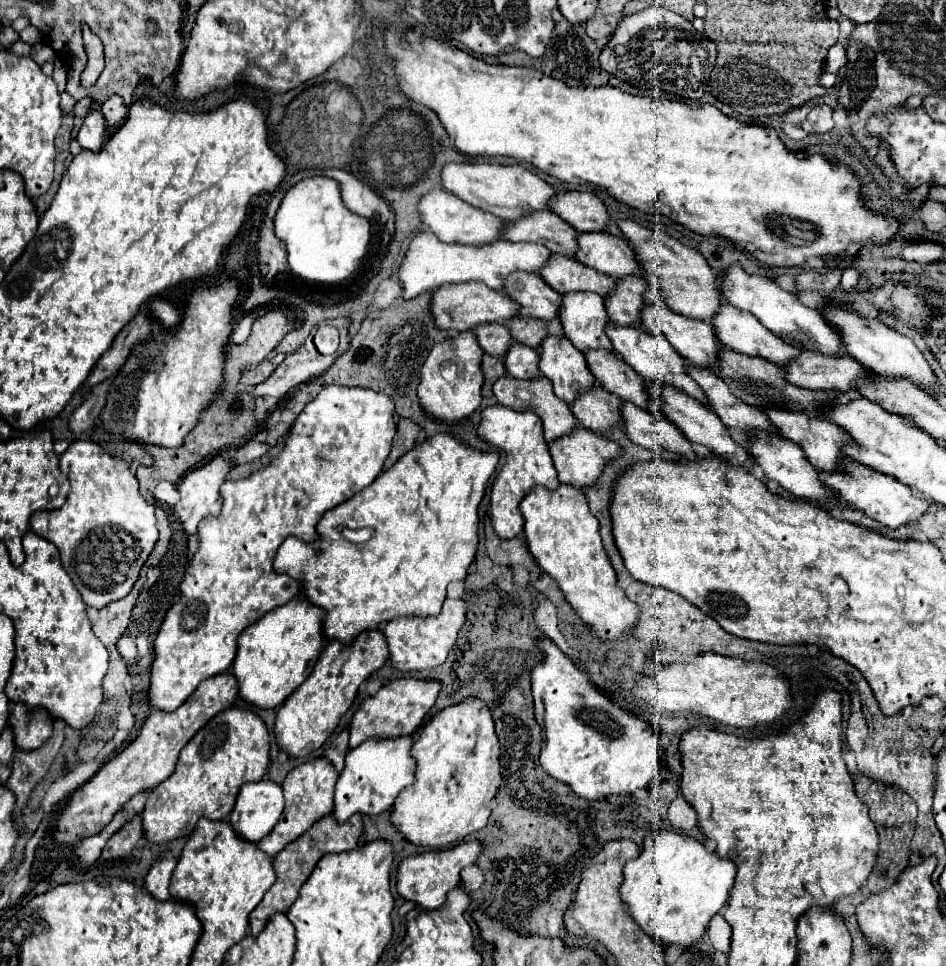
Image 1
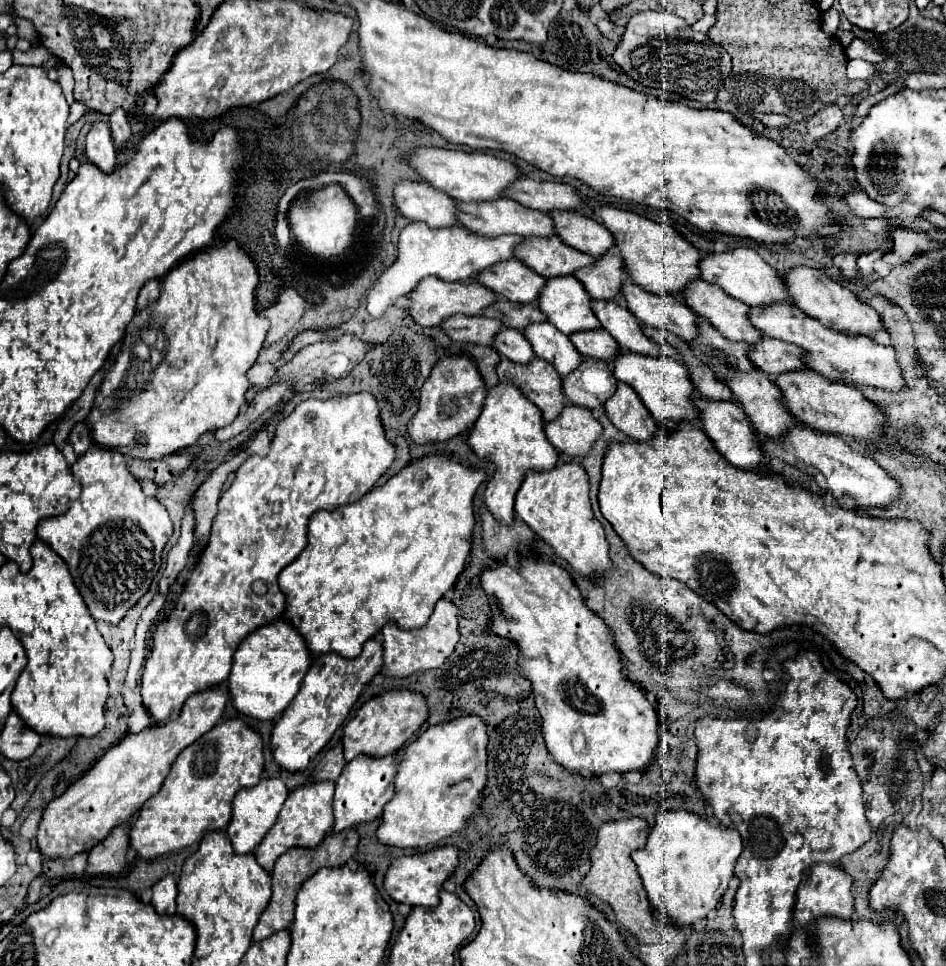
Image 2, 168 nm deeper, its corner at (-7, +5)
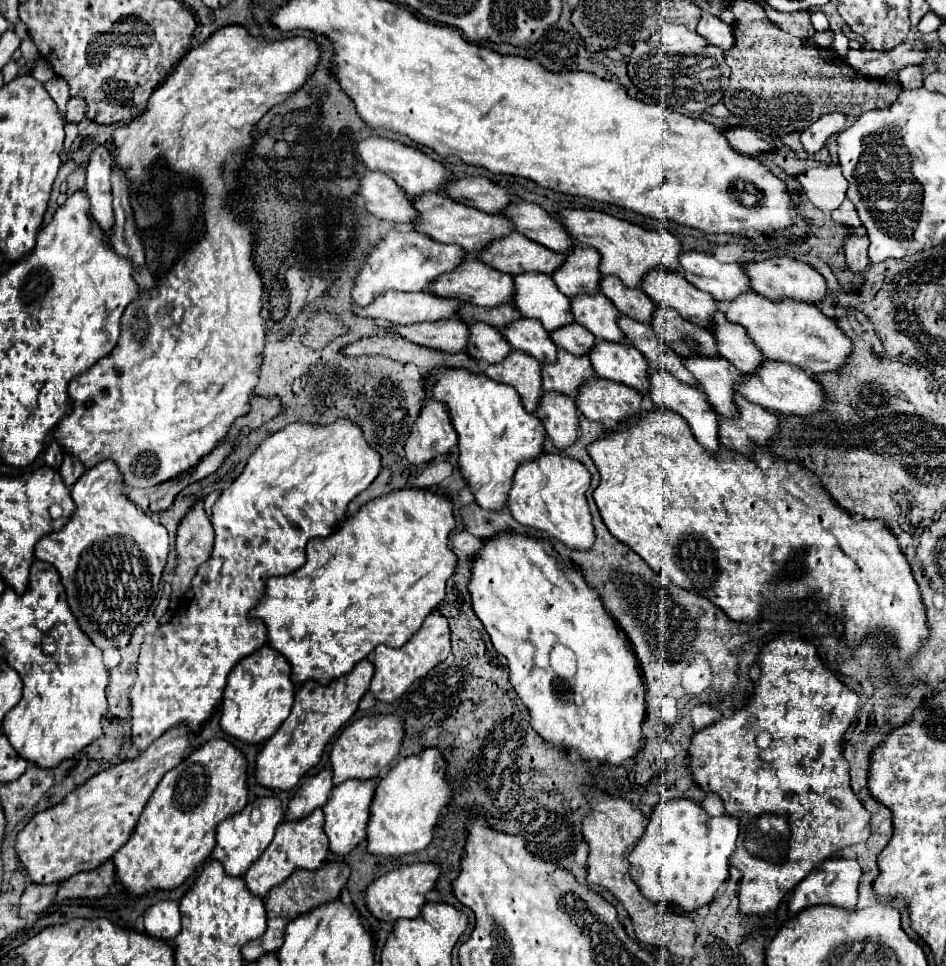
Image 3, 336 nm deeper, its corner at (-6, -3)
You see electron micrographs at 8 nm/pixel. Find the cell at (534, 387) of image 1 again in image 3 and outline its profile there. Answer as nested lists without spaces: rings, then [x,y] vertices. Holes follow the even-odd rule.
[[[511,350],[509,356],[501,364],[489,364],[485,374],[497,382],[513,386],[527,412],[535,412],[539,398],[543,394],[541,388],[541,364],[521,350]]]

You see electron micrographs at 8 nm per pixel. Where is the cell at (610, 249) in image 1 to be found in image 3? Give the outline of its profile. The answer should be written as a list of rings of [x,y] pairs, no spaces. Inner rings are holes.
[[[525,200],[511,202],[505,212],[505,218],[509,218],[515,226],[515,230],[523,236],[527,236],[533,242],[539,242],[541,246],[565,254],[571,244],[575,244],[569,234],[563,232],[561,224],[547,214],[541,206]]]

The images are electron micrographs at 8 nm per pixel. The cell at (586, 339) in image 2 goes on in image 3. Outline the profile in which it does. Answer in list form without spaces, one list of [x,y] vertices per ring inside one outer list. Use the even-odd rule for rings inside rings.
[[[571,322],[569,326],[561,326],[559,330],[553,330],[551,340],[557,344],[557,348],[569,350],[571,354],[577,354],[577,356],[587,354],[595,344],[595,336],[587,328],[579,326],[577,322]]]

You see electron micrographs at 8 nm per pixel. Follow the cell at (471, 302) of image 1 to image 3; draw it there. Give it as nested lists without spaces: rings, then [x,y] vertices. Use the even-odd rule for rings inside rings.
[[[389,290],[375,298],[369,306],[361,308],[353,304],[353,314],[361,318],[373,318],[377,322],[391,324],[417,324],[427,320],[453,318],[457,302],[449,298],[435,298],[431,292],[395,292]]]

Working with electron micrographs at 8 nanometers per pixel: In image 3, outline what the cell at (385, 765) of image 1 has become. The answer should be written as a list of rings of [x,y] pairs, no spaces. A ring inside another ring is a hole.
[[[347,780],[347,782],[333,788],[329,800],[323,806],[325,834],[329,838],[329,850],[333,854],[345,856],[361,840],[365,840],[365,830],[367,830],[367,822],[369,822],[369,804],[371,804],[373,792],[375,792],[375,780],[367,780],[367,782]]]

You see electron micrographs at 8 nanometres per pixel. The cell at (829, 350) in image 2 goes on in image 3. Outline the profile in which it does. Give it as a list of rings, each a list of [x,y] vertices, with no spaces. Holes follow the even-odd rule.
[[[749,292],[731,300],[727,320],[741,324],[765,358],[791,362],[807,374],[831,372],[849,360],[851,340],[845,338],[835,322],[823,316],[817,306],[807,302],[799,302],[793,298],[783,298],[781,302],[775,302],[771,298]]]

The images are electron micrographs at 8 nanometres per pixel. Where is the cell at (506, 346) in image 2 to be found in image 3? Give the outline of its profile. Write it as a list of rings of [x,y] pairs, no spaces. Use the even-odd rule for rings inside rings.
[[[475,322],[469,326],[469,344],[467,354],[475,360],[485,360],[489,364],[501,362],[511,352],[511,346],[507,340],[503,340],[501,332],[493,326],[487,326],[483,322]]]

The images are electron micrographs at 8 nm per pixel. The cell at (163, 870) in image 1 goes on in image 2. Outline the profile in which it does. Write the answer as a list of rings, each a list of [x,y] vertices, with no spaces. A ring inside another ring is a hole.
[[[168,874],[160,882],[152,886],[152,906],[158,914],[174,914],[176,912],[176,876]]]

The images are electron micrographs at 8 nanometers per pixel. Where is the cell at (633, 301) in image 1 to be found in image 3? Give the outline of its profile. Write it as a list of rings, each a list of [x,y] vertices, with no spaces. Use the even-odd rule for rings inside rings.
[[[575,244],[565,256],[565,262],[551,274],[553,282],[565,296],[593,294],[599,290],[599,252]]]

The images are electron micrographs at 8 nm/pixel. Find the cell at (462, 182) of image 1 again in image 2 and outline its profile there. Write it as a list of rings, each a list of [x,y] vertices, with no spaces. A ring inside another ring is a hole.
[[[420,148],[410,156],[410,164],[418,174],[428,180],[430,186],[444,190],[460,202],[494,202],[506,196],[508,186],[520,180],[522,172],[516,164],[484,154],[484,152],[460,152],[444,148]]]

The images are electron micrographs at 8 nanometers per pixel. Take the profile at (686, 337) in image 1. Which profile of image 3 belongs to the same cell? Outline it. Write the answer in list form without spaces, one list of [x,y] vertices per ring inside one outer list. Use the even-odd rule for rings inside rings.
[[[603,276],[599,290],[617,306],[621,314],[639,322],[651,322],[651,314],[655,314],[655,302],[651,302],[641,288],[623,286],[617,276]]]

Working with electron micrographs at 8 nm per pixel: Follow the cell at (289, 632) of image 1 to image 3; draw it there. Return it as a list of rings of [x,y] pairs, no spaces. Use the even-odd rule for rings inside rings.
[[[263,646],[255,654],[243,658],[243,662],[239,662],[227,678],[221,706],[223,732],[247,744],[261,744],[269,740],[289,716],[293,694],[295,684],[291,680],[289,662],[269,646]]]

